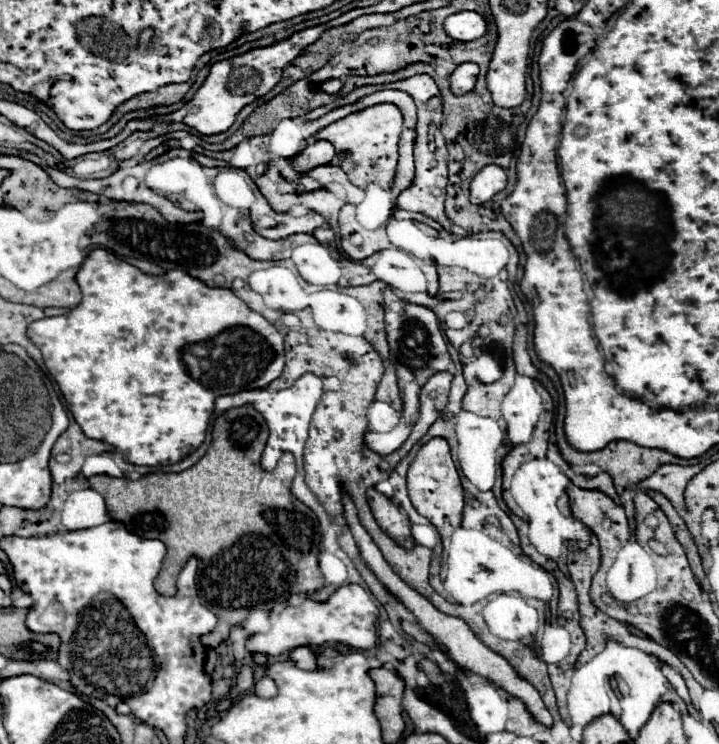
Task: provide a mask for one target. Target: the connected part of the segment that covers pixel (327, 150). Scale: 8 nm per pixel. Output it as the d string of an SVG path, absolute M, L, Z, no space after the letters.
M316 140L316 142L310 142L296 158L292 158L292 168L298 174L306 174L306 172L314 170L316 166L330 164L334 156L336 156L336 152L330 142Z

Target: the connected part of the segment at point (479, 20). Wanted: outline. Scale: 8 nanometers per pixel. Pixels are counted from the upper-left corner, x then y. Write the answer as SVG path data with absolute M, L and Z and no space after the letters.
M456 12L444 20L444 32L456 42L472 42L486 34L486 20L476 12Z

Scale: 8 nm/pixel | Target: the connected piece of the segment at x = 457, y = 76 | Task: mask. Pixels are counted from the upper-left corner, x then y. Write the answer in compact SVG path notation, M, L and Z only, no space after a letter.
M472 62L460 64L452 74L450 74L450 88L456 96L468 94L474 90L476 84L476 76L478 76L478 66Z

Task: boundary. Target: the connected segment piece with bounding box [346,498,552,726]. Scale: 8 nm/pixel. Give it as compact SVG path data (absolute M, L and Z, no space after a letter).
M346 498L346 518L350 518L350 530L352 530L352 534L354 534L354 540L358 542L358 548L360 548L360 554L362 554L366 566L368 566L368 568L374 572L374 576L418 618L420 626L422 626L426 632L430 632L438 644L444 644L444 646L448 648L448 658L450 658L456 666L460 666L460 668L464 668L464 670L470 670L470 672L474 672L474 674L480 674L480 676L484 676L486 680L490 680L490 682L494 682L496 686L500 686L500 688L504 688L506 692L510 692L512 696L520 698L520 700L526 704L526 708L532 712L532 716L534 716L540 724L550 726L550 724L552 724L552 716L550 716L550 712L546 710L546 706L544 706L544 702L542 702L538 690L536 690L530 682L522 680L522 678L516 674L516 670L506 662L506 658L502 658L500 654L496 654L496 652L492 652L488 646L484 646L484 644L476 638L476 634L470 630L470 626L466 626L464 620L454 618L454 616L448 616L448 614L442 614L440 610L436 610L430 600L426 600L424 596L420 596L416 590L410 590L410 586L406 586L406 584L394 574L394 570L390 570L390 564L382 558L382 552L378 550L378 546L374 546L374 540L366 534L366 530L362 530L362 524L358 522L356 506L350 502L350 498Z

